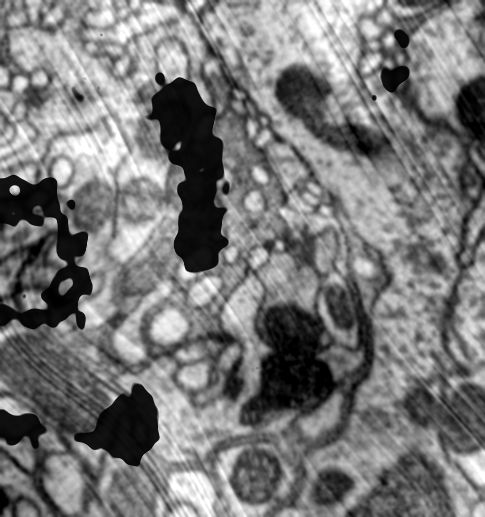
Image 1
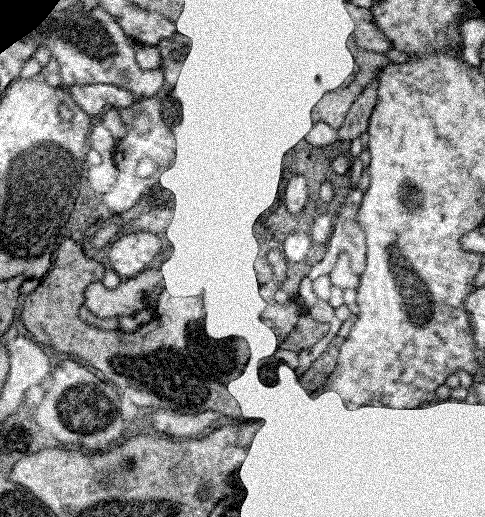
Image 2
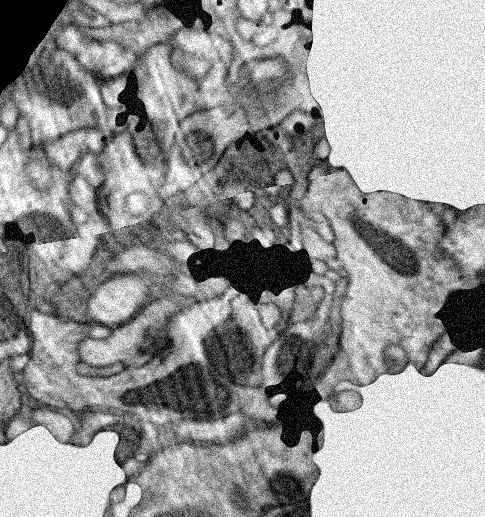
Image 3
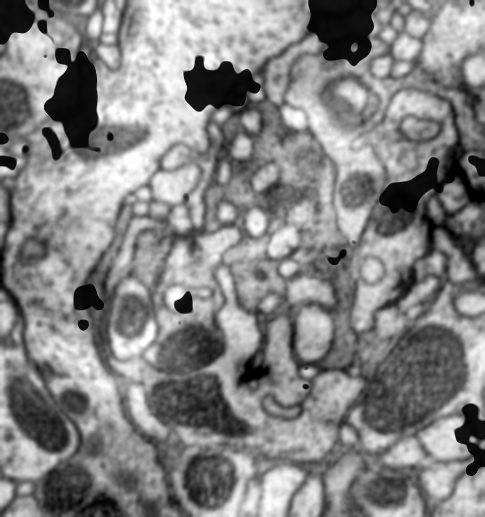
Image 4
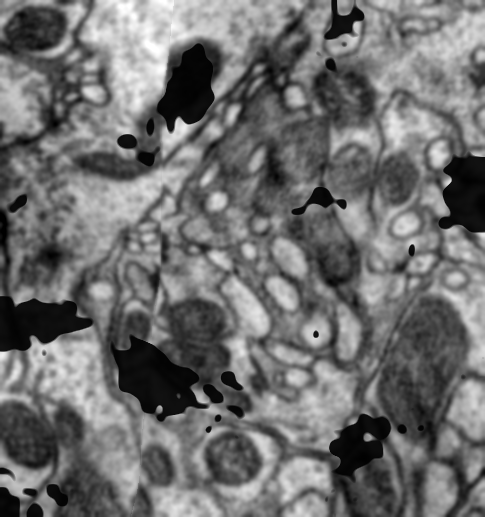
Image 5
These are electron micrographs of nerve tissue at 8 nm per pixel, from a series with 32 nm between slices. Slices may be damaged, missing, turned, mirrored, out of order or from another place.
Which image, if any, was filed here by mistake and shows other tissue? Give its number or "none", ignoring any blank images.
none

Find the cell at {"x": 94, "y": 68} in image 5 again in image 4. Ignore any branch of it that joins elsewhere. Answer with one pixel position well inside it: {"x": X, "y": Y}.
{"x": 113, "y": 19}

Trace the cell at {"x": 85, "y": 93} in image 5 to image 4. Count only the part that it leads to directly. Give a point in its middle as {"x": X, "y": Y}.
{"x": 112, "y": 57}

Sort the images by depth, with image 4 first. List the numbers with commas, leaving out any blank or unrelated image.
4, 3, 2, 1, 5

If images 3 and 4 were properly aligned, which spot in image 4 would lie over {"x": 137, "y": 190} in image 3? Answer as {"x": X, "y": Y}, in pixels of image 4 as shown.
{"x": 379, "y": 259}

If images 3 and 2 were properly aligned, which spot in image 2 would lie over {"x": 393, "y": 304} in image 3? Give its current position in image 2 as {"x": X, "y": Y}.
{"x": 391, "y": 356}

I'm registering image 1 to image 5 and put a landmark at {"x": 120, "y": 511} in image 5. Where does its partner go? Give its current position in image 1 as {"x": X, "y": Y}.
{"x": 371, "y": 493}

